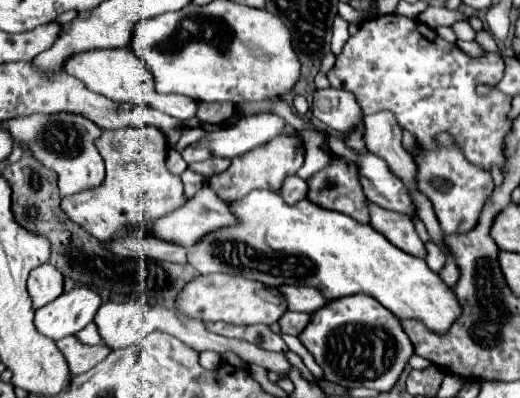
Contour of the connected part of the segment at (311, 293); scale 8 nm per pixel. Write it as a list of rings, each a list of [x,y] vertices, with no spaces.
[[[281,286],[279,290],[285,296],[285,300],[289,302],[289,310],[295,310],[295,312],[313,314],[315,310],[319,310],[319,308],[323,308],[327,304],[325,296],[317,288],[309,288],[309,286]]]

